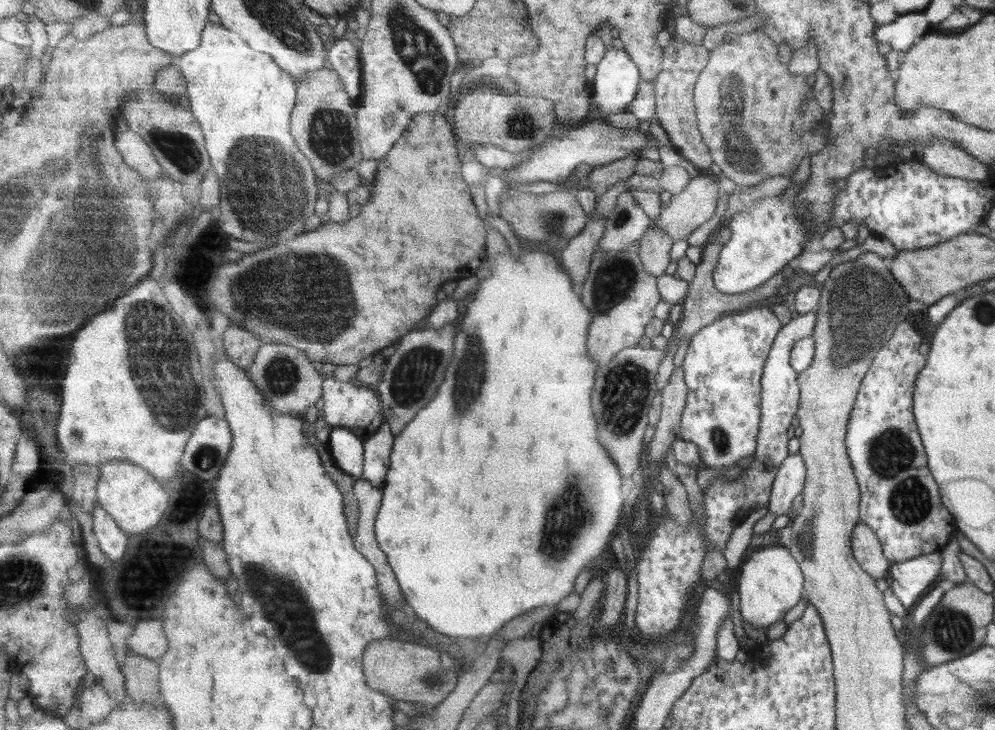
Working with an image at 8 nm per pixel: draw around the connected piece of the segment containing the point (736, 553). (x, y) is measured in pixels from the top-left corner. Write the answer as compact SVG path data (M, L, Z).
M765 506L755 507L755 512L749 512L744 520L735 526L735 532L731 532L731 540L727 540L727 548L722 554L727 564L726 572L731 572L733 568L740 565L741 555L746 552L753 535L752 527L767 511Z

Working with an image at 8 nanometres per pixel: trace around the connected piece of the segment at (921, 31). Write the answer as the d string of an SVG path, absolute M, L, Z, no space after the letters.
M921 12L898 15L889 24L874 28L876 42L886 42L896 51L906 51L908 47L917 44L926 34L929 24Z

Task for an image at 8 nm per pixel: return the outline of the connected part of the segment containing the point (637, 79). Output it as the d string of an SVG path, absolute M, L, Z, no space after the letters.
M611 48L597 67L591 90L601 114L625 111L636 99L642 84L638 64L625 48Z

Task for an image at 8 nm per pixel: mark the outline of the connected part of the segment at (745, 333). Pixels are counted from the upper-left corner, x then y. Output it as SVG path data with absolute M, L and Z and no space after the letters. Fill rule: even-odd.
M750 307L723 315L691 336L683 366L689 396L679 438L697 447L705 467L731 468L740 458L753 455L762 368L781 327L766 307Z

